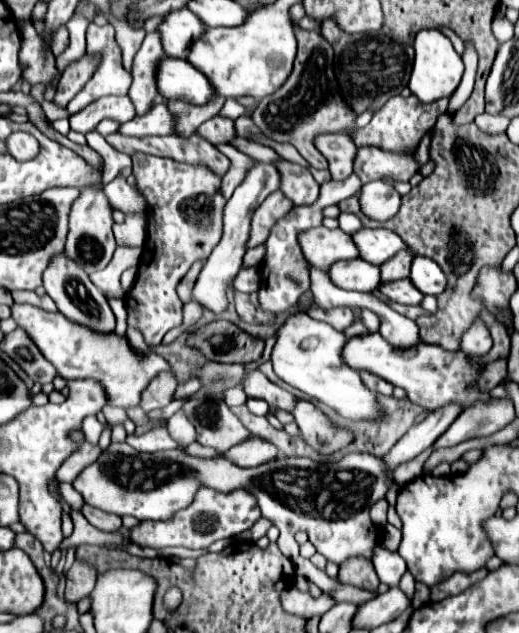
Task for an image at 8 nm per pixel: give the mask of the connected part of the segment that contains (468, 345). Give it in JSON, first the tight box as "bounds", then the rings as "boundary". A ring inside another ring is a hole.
{"bounds":[461,320,491,356],"boundary":[[[475,320],[471,328],[463,334],[461,350],[467,354],[475,354],[475,356],[483,356],[491,350],[491,336],[483,322],[479,324],[479,320]]]}

